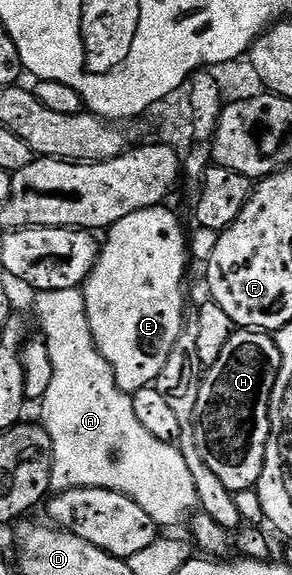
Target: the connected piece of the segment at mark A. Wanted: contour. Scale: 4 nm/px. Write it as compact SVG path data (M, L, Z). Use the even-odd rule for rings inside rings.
M80 288L68 289L67 291L43 291L34 296L33 313L37 316L37 321L41 324L40 336L49 353L51 361L51 385L47 388L45 397L39 401L41 406L41 417L39 417L40 424L45 426L47 435L53 444L53 474L51 475L50 490L57 493L66 493L68 489L114 489L117 493L127 495L139 505L147 513L151 515L151 519L158 527L165 527L165 525L177 525L180 521L188 522L194 516L197 505L197 477L187 467L187 459L183 459L180 448L176 444L168 445L159 439L155 439L153 435L148 434L147 430L141 426L139 419L135 419L135 407L133 406L133 399L130 394L124 393L123 390L115 383L113 369L103 355L97 350L97 344L93 342L93 336L89 331L89 324L87 323L87 307L85 306L85 295Z

